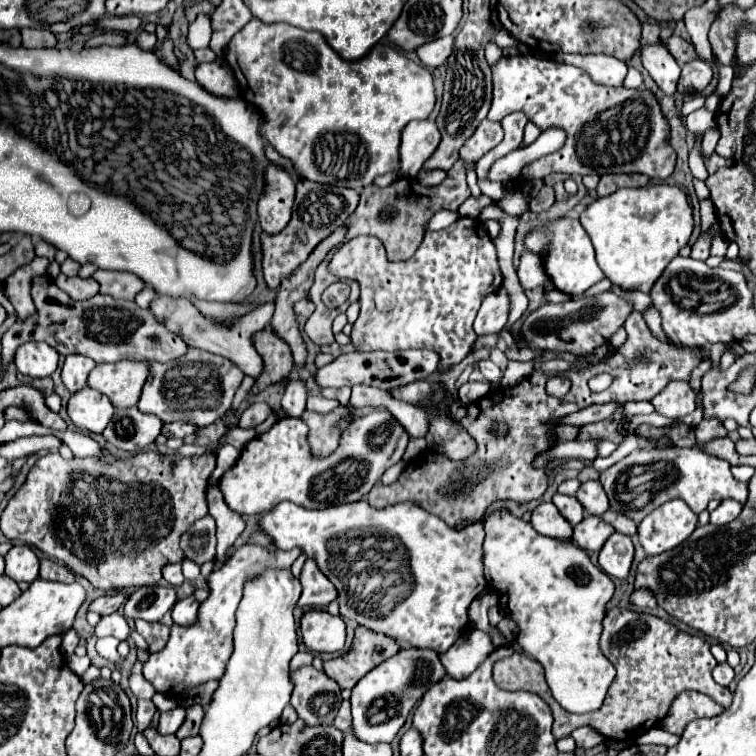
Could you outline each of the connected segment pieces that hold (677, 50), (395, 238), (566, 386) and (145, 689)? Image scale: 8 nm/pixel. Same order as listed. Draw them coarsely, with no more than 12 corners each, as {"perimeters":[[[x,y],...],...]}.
{"perimeters":[[[669,37],[661,43],[669,49],[679,65],[697,57],[695,47],[689,41]],[[461,159],[441,187],[369,185],[347,239],[375,235],[389,261],[409,259],[433,209],[471,191]],[[562,375],[552,376],[546,384],[547,393],[561,397],[571,382]],[[137,661],[129,676],[129,685],[137,699],[151,700],[152,684],[142,674]]]}

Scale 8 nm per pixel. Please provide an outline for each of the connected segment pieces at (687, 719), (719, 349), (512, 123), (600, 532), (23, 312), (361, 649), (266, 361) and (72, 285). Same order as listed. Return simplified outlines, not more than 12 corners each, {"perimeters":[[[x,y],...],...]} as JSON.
{"perimeters":[[[685,691],[663,719],[681,735],[693,719],[715,717],[723,707],[703,693]],[[728,343],[709,344],[712,368],[717,368]],[[525,113],[501,119],[505,139],[477,161],[477,177],[485,179],[489,165],[521,147]],[[597,515],[573,527],[573,543],[601,551],[615,529]],[[35,257],[7,279],[7,295],[19,319],[35,313],[33,275],[45,273],[49,261]],[[357,627],[353,647],[323,663],[327,677],[353,689],[393,657],[395,639]],[[269,327],[253,335],[263,371],[249,395],[279,383],[293,367],[291,349]],[[61,275],[55,279],[71,299],[91,299],[99,293],[93,277]]]}

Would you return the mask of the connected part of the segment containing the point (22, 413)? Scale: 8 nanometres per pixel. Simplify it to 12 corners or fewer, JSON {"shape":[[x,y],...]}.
{"shape":[[7,407],[5,419],[35,421],[25,409]]}

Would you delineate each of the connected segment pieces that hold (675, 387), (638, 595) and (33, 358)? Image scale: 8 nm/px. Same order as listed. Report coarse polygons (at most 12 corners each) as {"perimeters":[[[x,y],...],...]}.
{"perimeters":[[[671,381],[651,403],[679,419],[695,411],[689,381]],[[633,591],[631,599],[637,607],[655,609],[657,601],[651,593]],[[25,343],[15,353],[19,373],[33,379],[57,369],[47,343]]]}

